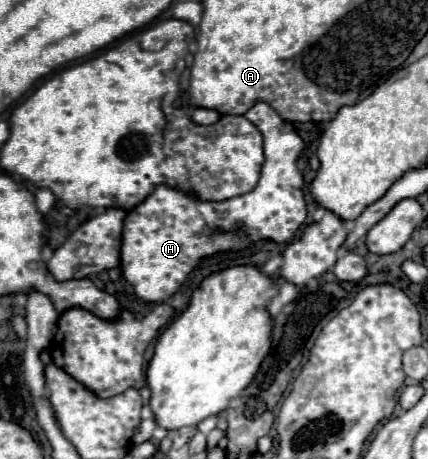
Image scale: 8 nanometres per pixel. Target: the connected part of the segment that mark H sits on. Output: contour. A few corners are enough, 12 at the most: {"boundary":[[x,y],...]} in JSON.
{"boundary":[[266,102],[256,190],[162,184],[128,212],[122,272],[168,300],[204,256],[304,224],[304,140]]}

